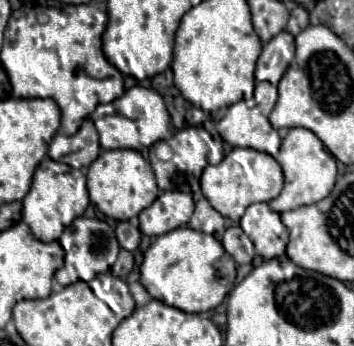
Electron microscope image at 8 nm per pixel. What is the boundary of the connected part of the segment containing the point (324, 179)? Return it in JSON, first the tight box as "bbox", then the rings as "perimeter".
{"bbox":[269,129,337,213],"perimeter":[[[289,129],[285,139],[281,141],[278,155],[275,157],[285,175],[285,187],[275,197],[269,207],[277,213],[297,209],[301,205],[311,205],[329,195],[329,189],[333,189],[337,179],[337,161],[335,157],[325,149],[325,145],[309,131],[309,129]]]}

